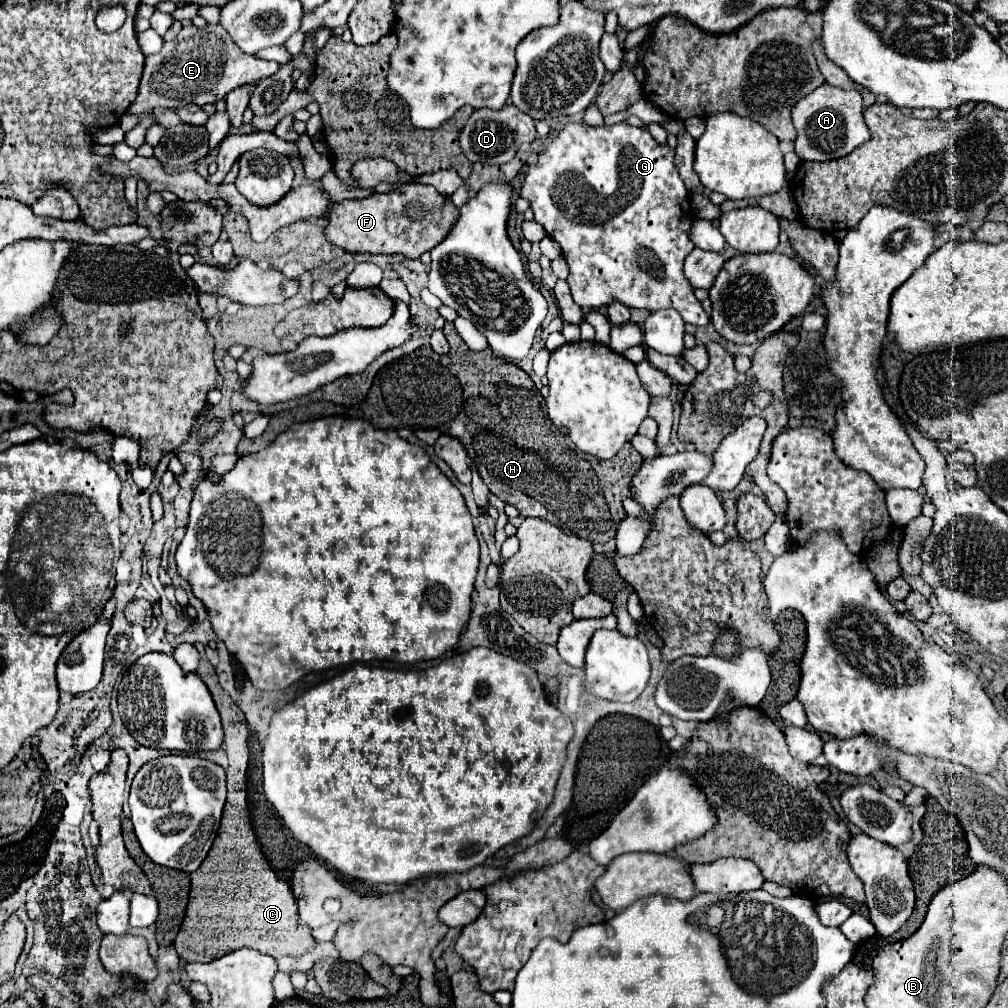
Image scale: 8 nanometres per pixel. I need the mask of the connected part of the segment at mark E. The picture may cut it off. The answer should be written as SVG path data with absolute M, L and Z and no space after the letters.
M205 25L205 27L183 27L179 37L165 43L157 55L145 59L145 69L137 93L137 101L133 101L127 113L141 115L149 113L155 107L163 109L181 109L187 105L207 105L215 101L223 101L229 91L255 85L265 77L271 77L279 69L279 63L259 59L257 55L243 53L227 31L221 25Z

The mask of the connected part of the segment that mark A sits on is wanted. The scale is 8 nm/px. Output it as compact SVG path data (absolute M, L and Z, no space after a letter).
M823 83L793 107L793 125L797 129L795 153L803 161L831 161L849 155L853 149L871 139L863 121L863 99L857 89L833 87Z

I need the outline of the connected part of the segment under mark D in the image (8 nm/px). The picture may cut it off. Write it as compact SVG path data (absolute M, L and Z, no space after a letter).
M507 103L499 111L493 109L473 111L473 115L467 119L465 127L459 133L459 145L463 149L463 155L471 163L481 161L483 165L501 165L501 163L509 163L515 157L517 149L521 145L533 143L535 137L537 137L535 121L527 113L519 111L515 105Z

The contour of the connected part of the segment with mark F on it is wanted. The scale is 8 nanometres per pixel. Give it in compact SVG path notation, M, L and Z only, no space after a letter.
M407 183L389 193L373 193L365 199L333 201L325 213L325 237L349 253L401 253L417 259L421 253L431 251L459 217L457 207L449 197L443 197L431 185Z

